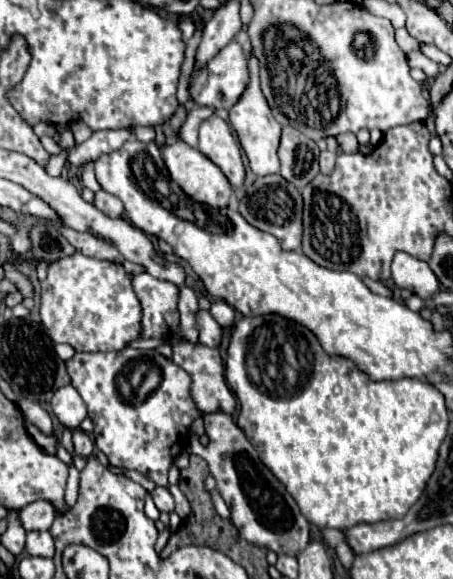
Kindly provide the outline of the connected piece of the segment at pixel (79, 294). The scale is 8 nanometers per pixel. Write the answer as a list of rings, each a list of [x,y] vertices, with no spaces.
[[[75,252],[69,258],[61,258],[49,266],[47,278],[41,282],[41,322],[55,344],[69,344],[75,348],[75,352],[121,350],[129,342],[141,338],[141,306],[131,286],[131,276],[123,270],[121,264],[97,260],[81,252]]]

